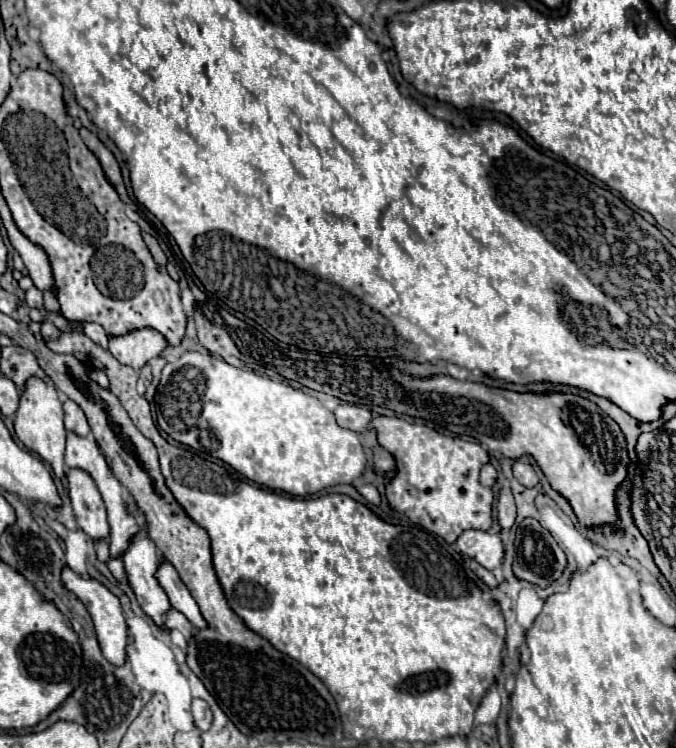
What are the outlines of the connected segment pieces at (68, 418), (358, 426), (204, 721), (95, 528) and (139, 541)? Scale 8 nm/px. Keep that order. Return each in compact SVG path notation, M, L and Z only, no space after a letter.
M70 399L64 401L64 425L66 425L68 431L72 431L72 433L76 433L80 437L86 437L90 433L84 411Z
M340 405L336 411L336 421L340 427L344 429L350 429L350 431L356 431L356 433L364 433L370 429L370 421L372 421L372 415L370 415L370 409L364 407L364 405Z
M194 699L192 701L192 715L194 715L194 725L202 731L210 729L210 723L212 723L212 711L208 707L206 701L202 699Z
M68 469L66 477L68 477L68 493L72 499L72 509L78 527L94 541L108 539L106 507L102 505L102 497L92 477L82 469Z
M142 531L130 543L130 549L124 553L124 567L128 583L142 607L142 611L158 625L164 627L164 617L172 609L168 595L154 577L158 571L158 553L154 541Z

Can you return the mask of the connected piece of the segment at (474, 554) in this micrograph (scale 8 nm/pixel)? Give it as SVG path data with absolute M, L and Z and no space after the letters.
M464 531L456 543L456 551L462 551L470 559L478 561L486 569L498 569L502 565L504 547L500 535L490 535L486 531Z

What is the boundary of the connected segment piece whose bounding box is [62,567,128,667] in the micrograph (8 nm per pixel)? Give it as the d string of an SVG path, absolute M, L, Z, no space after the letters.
M66 567L62 571L62 581L66 585L68 591L72 591L88 609L92 621L94 621L94 629L96 629L96 637L98 637L98 643L100 643L100 649L102 649L102 655L116 667L122 667L124 661L126 661L126 647L128 647L128 627L126 627L126 621L124 621L124 613L122 613L122 607L120 607L120 601L114 593L110 593L100 581L96 579L82 579L80 575L76 575L70 567Z

